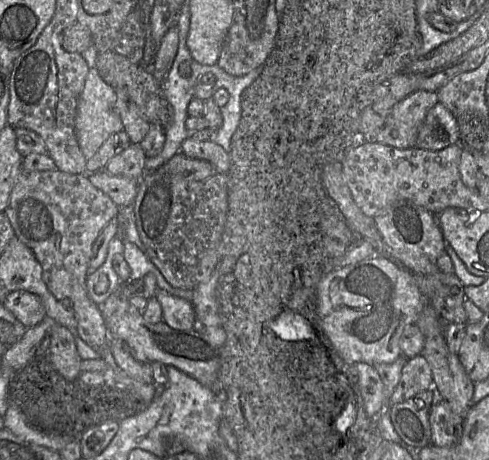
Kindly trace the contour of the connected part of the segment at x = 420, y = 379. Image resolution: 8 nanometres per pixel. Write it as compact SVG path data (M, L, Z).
M420 354L406 359L400 380L390 398L390 405L404 402L429 389L433 389L433 377L424 356Z

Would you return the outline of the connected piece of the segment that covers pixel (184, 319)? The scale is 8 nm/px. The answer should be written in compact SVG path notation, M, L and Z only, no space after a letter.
M157 288L155 295L161 305L162 321L175 330L192 330L195 324L195 311L192 302L169 294Z

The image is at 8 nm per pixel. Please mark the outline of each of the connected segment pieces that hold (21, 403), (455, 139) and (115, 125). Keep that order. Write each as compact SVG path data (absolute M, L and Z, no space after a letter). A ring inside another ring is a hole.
M48 351L47 356L35 356L24 368L15 372L10 381L10 401L21 410L28 424L38 431L52 436L62 436L76 440L80 440L84 432L96 425L107 420L120 422L125 418L143 412L150 405L136 394L118 388L111 381L107 381L104 385L87 386L78 380L67 380L53 366Z
M437 103L426 115L415 147L439 151L459 143L457 118L443 104Z
M89 68L83 90L78 98L75 118L75 135L87 160L98 151L109 135L123 131L122 121L115 110L116 97L116 91L103 81L97 69Z

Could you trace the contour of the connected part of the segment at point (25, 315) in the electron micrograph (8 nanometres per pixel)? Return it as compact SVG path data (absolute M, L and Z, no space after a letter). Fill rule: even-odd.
M14 291L3 294L1 303L26 327L40 324L46 318L40 298L28 291Z

